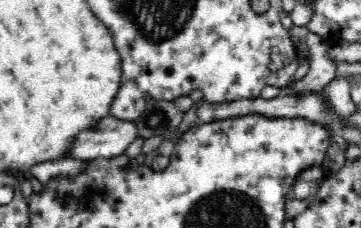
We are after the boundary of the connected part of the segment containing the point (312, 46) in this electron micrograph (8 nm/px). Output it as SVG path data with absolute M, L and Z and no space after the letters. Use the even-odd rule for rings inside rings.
M308 32L305 43L310 51L309 70L306 75L290 85L290 89L282 88L281 95L295 94L296 92L307 92L308 90L321 91L321 87L328 83L334 76L338 75L338 60L332 61L328 56L328 47L322 37L317 33Z

